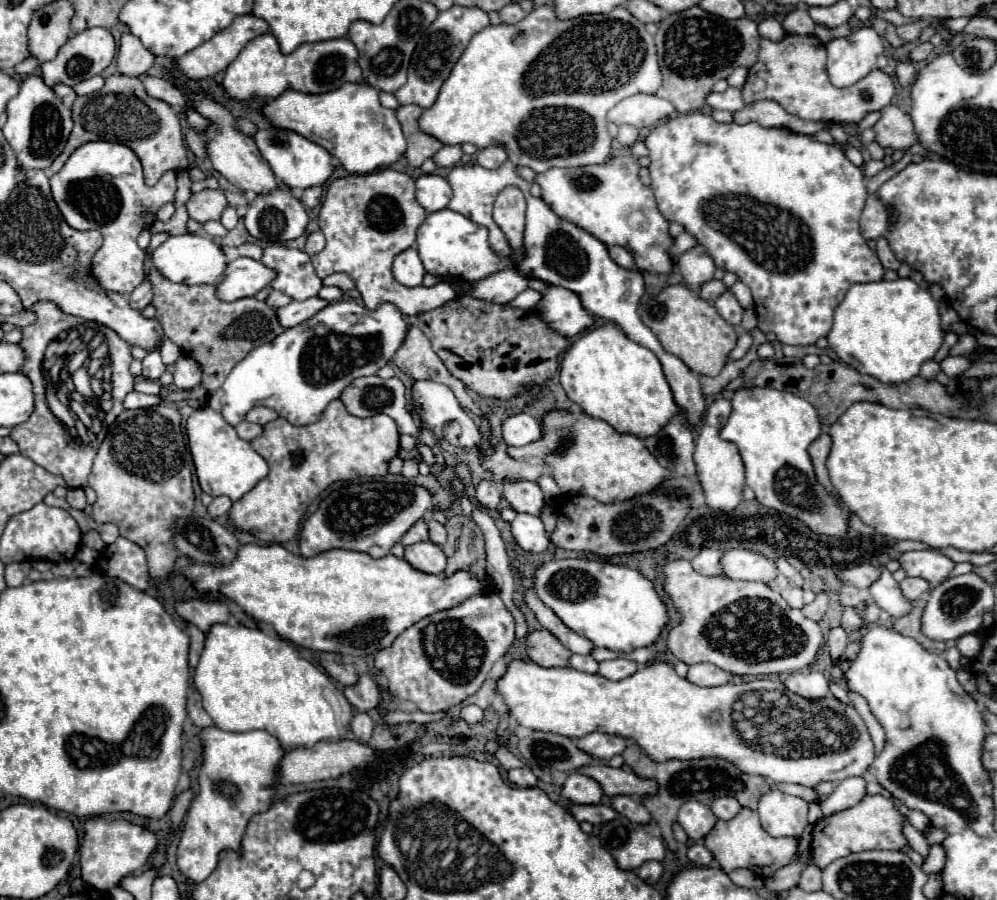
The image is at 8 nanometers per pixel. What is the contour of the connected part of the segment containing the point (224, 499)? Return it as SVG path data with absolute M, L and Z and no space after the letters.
M217 496L217 498L213 498L213 502L211 502L211 506L207 510L209 510L211 516L223 516L223 514L229 512L231 504L233 502L231 502L229 496Z

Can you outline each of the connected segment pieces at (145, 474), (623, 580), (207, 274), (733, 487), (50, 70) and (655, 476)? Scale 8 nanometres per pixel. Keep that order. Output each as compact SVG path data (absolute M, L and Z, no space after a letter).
M161 404L139 410L123 410L113 426L109 426L109 434L101 442L101 448L95 456L89 486L97 492L97 502L93 504L91 516L97 524L115 524L123 538L143 548L151 578L165 578L179 558L179 550L173 544L173 526L179 518L189 516L195 506L191 464L193 460L183 440L179 410Z
M555 560L543 564L535 572L533 588L567 628L571 628L579 636L585 636L597 648L609 648L619 654L629 654L637 648L647 648L655 644L663 632L663 626L669 624L667 606L657 594L653 582L645 578L639 570L633 570L629 566L617 566L599 560Z
M179 234L169 236L167 242L163 242L153 252L153 266L165 274L171 282L181 284L219 284L225 276L227 268L227 256L221 250L221 246L209 238L209 236L197 236L197 234Z
M717 398L709 404L703 426L699 430L697 442L695 442L695 462L697 462L697 478L703 486L707 506L713 510L733 510L741 502L741 490L745 486L745 472L743 472L743 460L733 442L727 442L719 436L719 430L725 426L727 418L731 414L731 402L725 398Z
M105 28L83 30L75 36L71 36L69 42L65 42L65 46L59 50L59 54L53 60L41 64L45 84L47 86L55 86L55 84L75 86L87 78L93 78L95 74L101 74L111 64L111 60L115 58L115 50L117 50L117 46L115 46L115 40L109 34L109 30L105 30Z
M547 412L541 422L541 438L521 448L509 448L509 454L513 458L529 458L529 454L541 456L563 494L587 494L605 504L645 494L671 476L669 470L649 454L641 438L619 434L607 422L591 418L585 412Z

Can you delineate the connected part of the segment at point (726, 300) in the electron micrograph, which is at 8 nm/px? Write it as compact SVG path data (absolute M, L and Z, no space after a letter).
M727 290L727 292L723 292L717 300L715 300L715 308L717 308L717 312L729 322L729 324L733 324L733 326L737 326L739 322L741 322L741 316L743 316L743 308L739 306L739 302L737 302L737 298Z

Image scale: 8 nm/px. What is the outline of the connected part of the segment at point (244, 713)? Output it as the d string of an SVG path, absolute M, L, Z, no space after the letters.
M231 624L211 626L205 638L199 666L195 668L193 682L203 696L203 706L217 724L217 728L227 732L267 730L269 734L279 738L281 746L287 752L295 748L309 748L319 740L337 740L347 732L347 724L351 720L351 704L333 686L329 676L325 676L309 660L301 658L295 646L287 640L267 636L257 628Z

